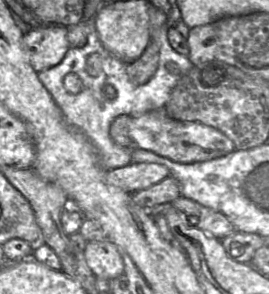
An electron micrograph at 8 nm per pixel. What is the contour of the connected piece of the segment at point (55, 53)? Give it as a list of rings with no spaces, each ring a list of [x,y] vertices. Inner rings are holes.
[[[40,25],[23,35],[25,51],[35,72],[58,65],[70,48],[68,28],[60,25]]]

